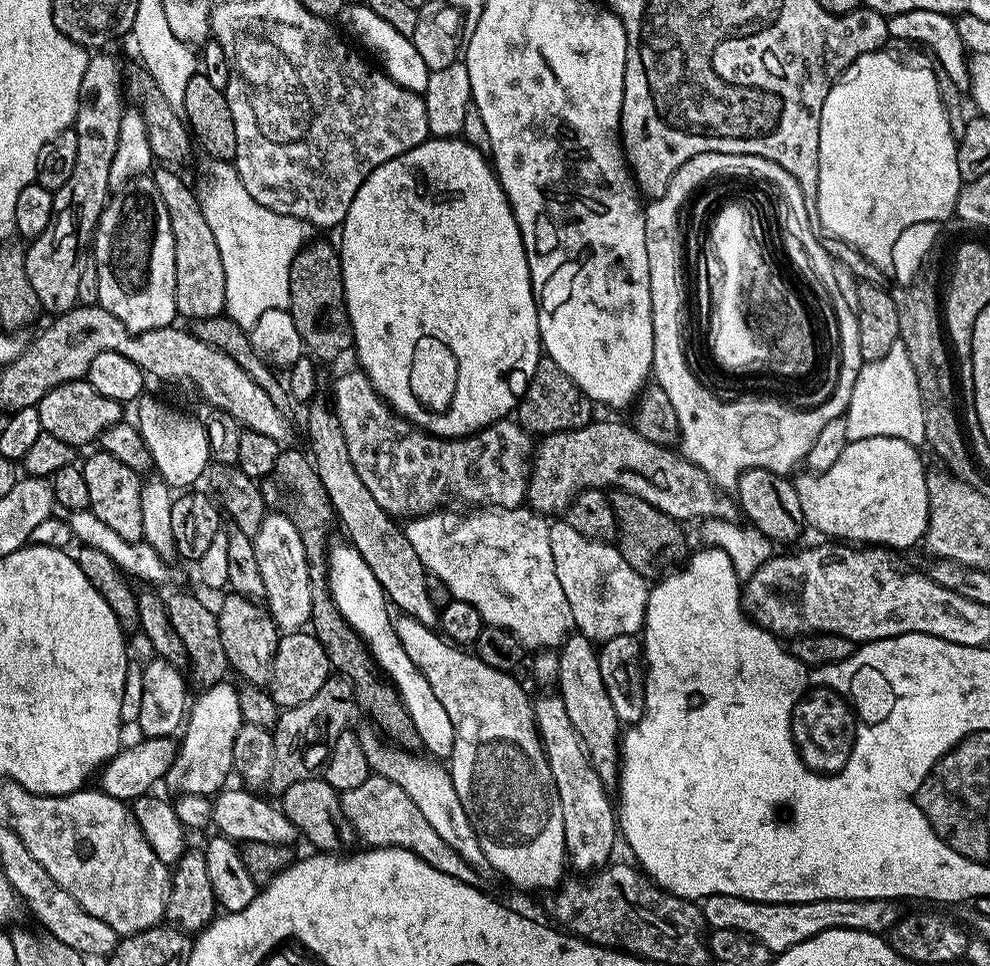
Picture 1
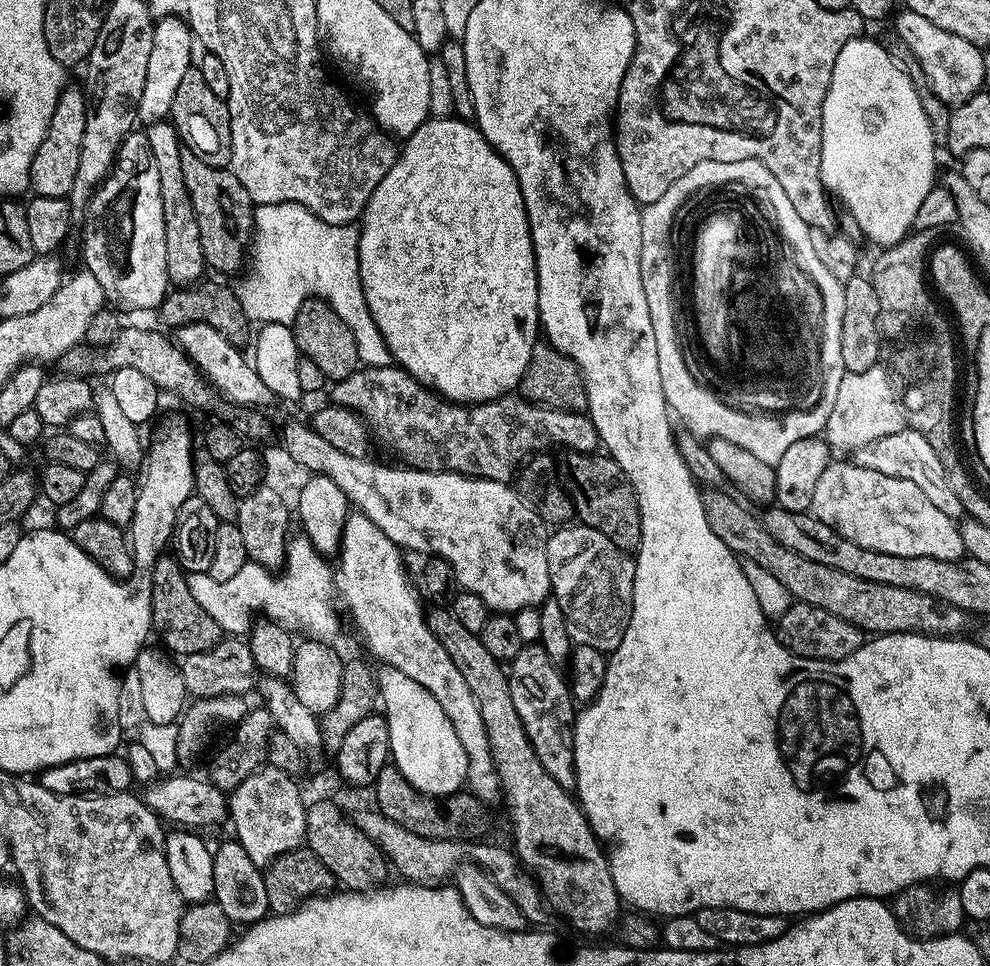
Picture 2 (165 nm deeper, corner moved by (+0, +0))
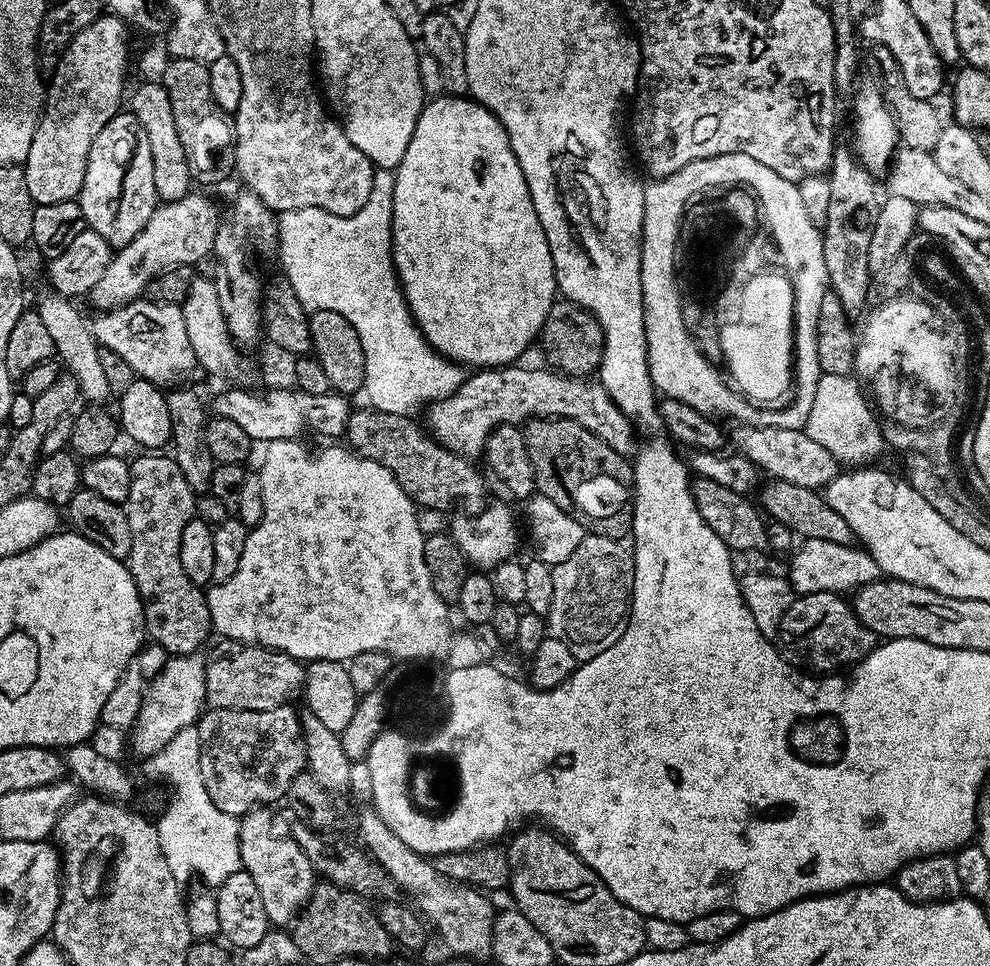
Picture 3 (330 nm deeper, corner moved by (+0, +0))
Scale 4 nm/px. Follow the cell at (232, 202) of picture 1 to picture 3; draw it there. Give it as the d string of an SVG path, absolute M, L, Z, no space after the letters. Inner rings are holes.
M376 168L374 186L370 198L358 214L339 216L317 208L303 208L279 213L278 257L282 275L294 286L298 302L302 302L305 312L311 314L318 310L334 310L342 314L346 322L354 326L366 354L366 378L363 395L368 395L367 403L386 414L412 416L433 400L441 400L454 394L462 386L466 375L465 369L455 360L440 355L431 348L420 333L408 303L404 301L404 291L400 289L400 280L396 277L396 267L392 261L392 214L394 212L395 171Z

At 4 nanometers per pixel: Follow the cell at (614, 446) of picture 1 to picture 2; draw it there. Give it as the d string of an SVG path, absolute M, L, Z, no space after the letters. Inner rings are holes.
M708 490L703 493L710 530L718 534L722 542L726 542L731 552L762 566L766 574L774 574L774 578L778 578L778 582L786 586L793 601L818 606L818 610L826 610L829 614L858 626L865 634L915 632L926 636L956 638L963 633L960 631L964 628L966 613L958 606L950 606L946 602L935 600L933 596L914 590L882 586L882 582L866 582L866 578L842 574L842 570L834 570L834 566L822 566L822 562L810 562L810 558L802 558L802 554L786 550L786 546L777 542L757 517L755 520L743 508L745 505L735 495L727 496L726 493L724 490Z

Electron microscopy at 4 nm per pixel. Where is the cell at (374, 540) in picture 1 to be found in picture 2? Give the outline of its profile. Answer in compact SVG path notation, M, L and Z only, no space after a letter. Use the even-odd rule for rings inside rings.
M429 607L426 615L434 638L442 642L442 650L450 654L466 686L470 686L470 694L474 694L478 702L500 779L502 804L508 807L508 820L512 823L510 844L515 859L536 877L555 915L557 912L578 931L592 936L606 931L616 919L616 923L621 919L622 901L610 874L605 849L592 833L575 795L542 770L542 762L538 762L538 754L534 754L534 746L530 746L526 726L522 726L522 718L518 718L518 710L514 710L505 665L487 652L479 635L466 630L447 607Z

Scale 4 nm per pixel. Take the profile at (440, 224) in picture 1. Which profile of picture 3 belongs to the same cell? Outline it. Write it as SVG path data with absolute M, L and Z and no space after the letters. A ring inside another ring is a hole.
M445 94L429 99L418 114L414 135L410 137L410 146L406 146L406 154L402 154L402 162L394 171L396 177L392 214L392 261L396 267L396 277L400 280L400 289L404 291L404 301L408 303L420 333L424 335L431 348L449 360L455 360L461 366L473 364L473 369L483 370L515 365L519 361L516 359L535 340L537 343L538 337L543 333L546 314L550 314L553 304L558 299L558 289L554 258L550 258L550 242L546 242L542 222L538 222L528 183L522 174L522 166L518 166L518 158L510 146L502 122L498 122L498 118L489 108L467 95Z

